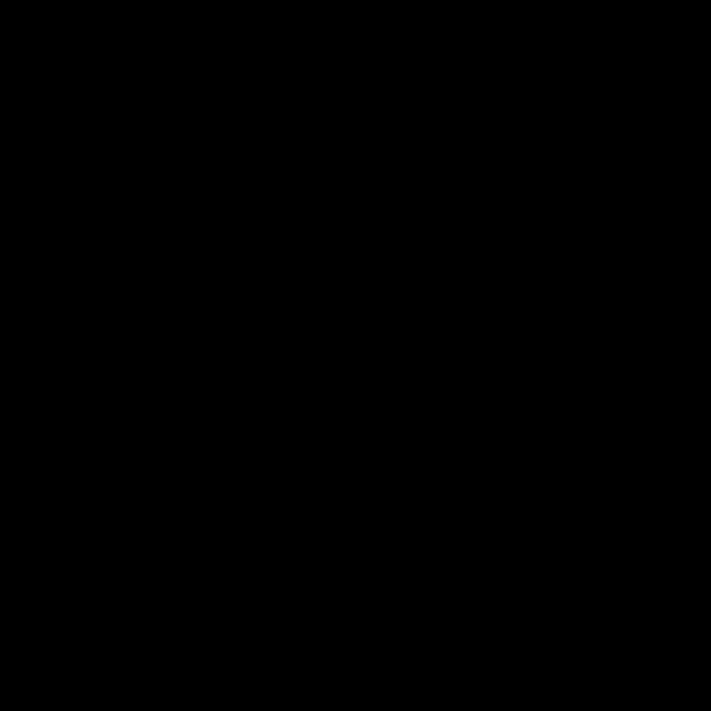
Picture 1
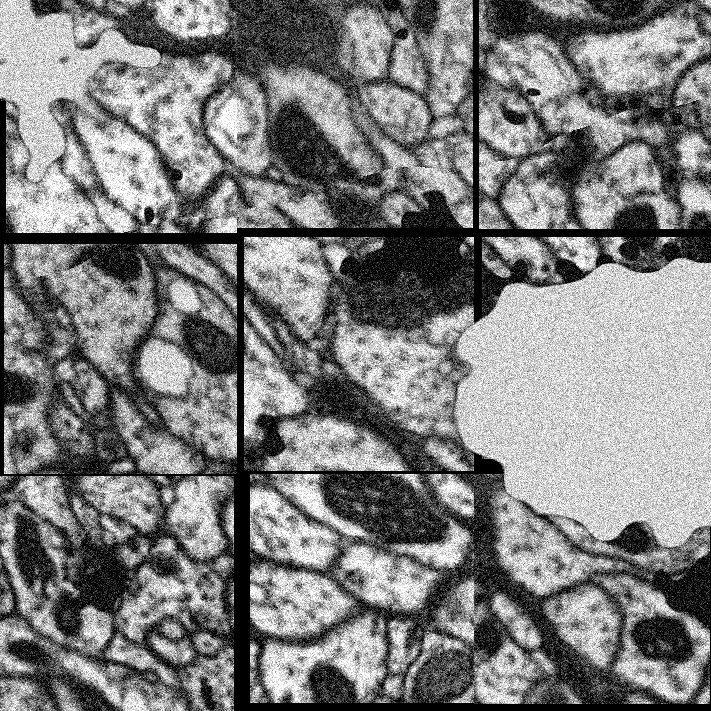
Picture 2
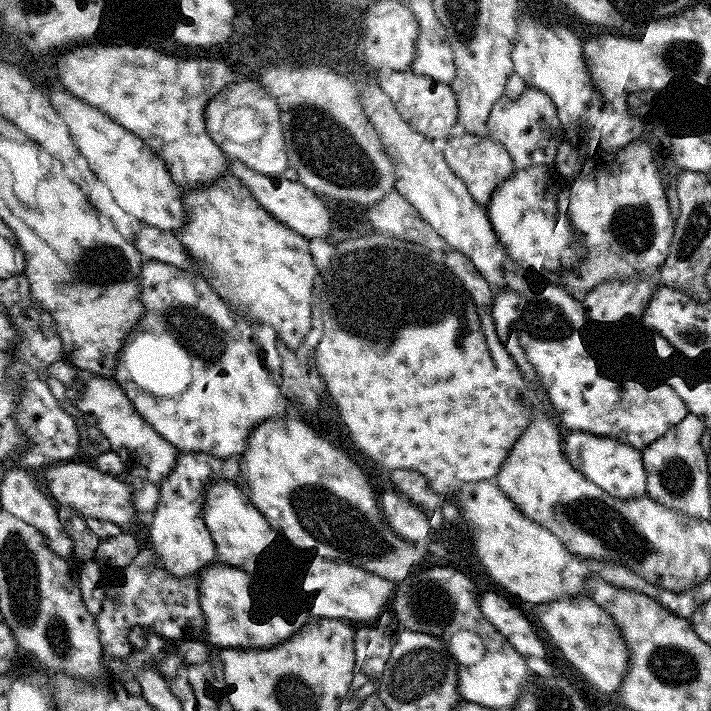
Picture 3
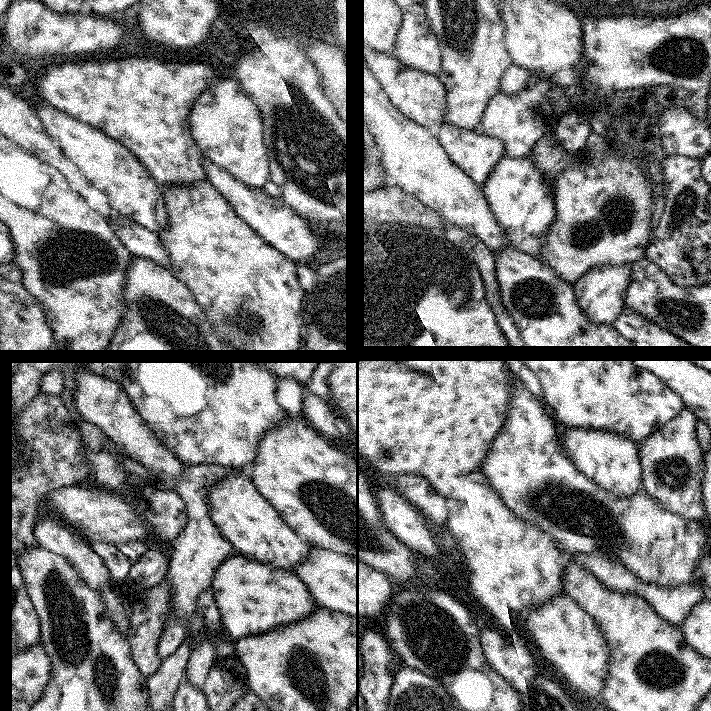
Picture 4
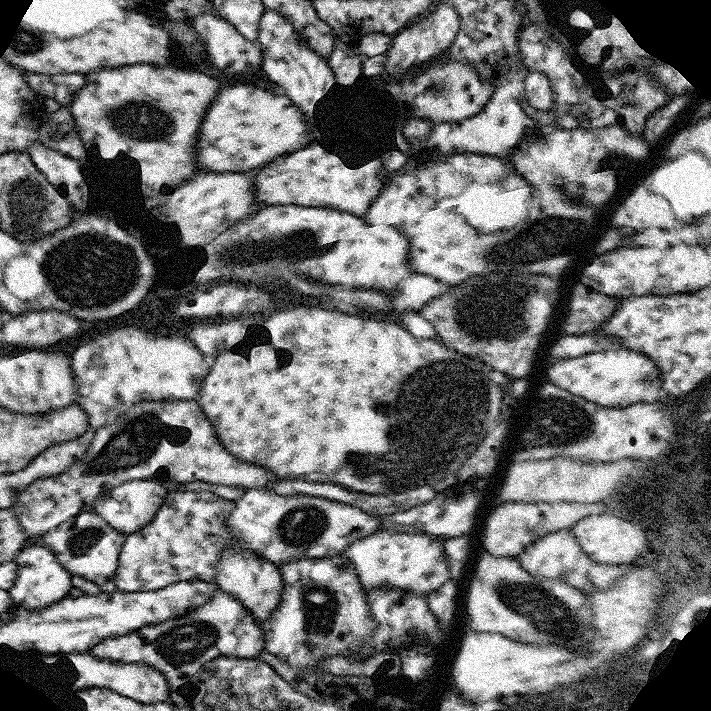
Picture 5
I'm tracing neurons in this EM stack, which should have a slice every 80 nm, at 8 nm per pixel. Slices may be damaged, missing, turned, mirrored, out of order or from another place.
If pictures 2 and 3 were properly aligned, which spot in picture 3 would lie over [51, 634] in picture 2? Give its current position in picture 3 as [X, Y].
[37, 641]

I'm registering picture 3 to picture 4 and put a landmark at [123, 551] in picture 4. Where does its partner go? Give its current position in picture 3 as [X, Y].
[93, 527]

